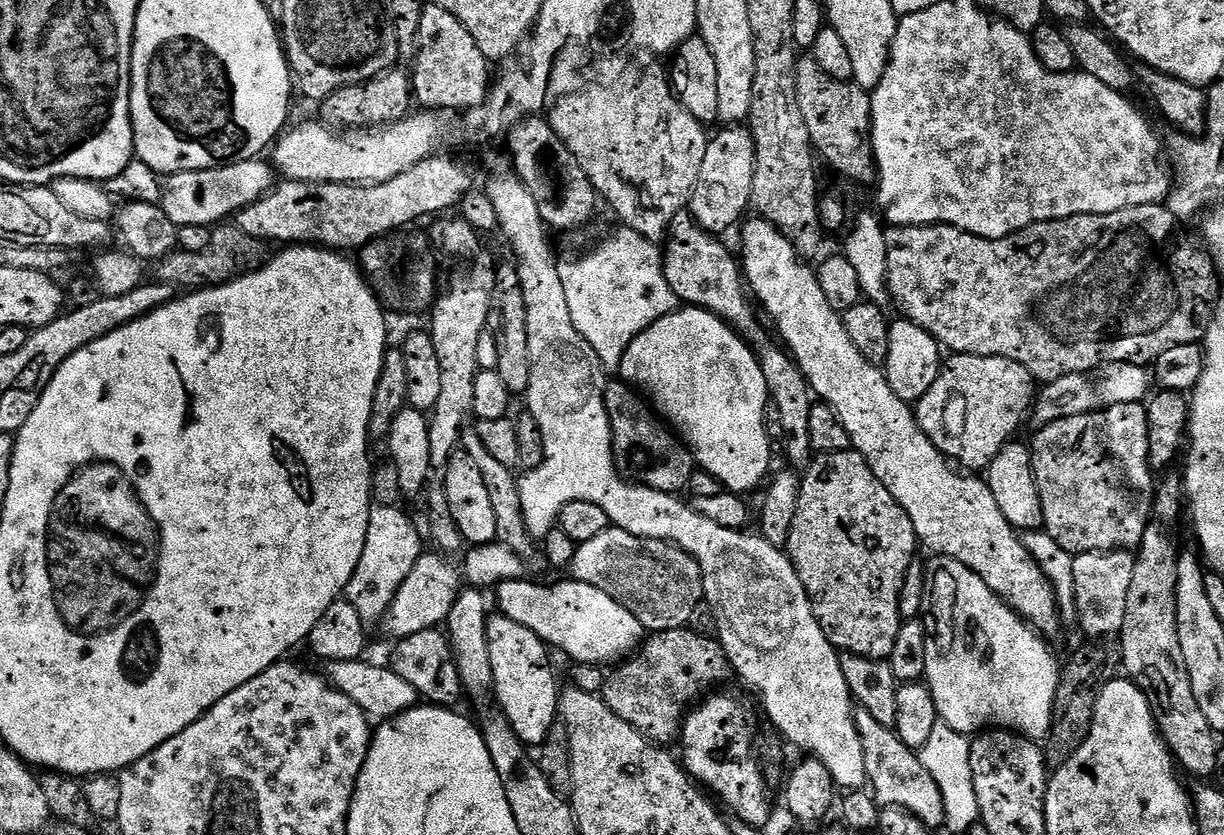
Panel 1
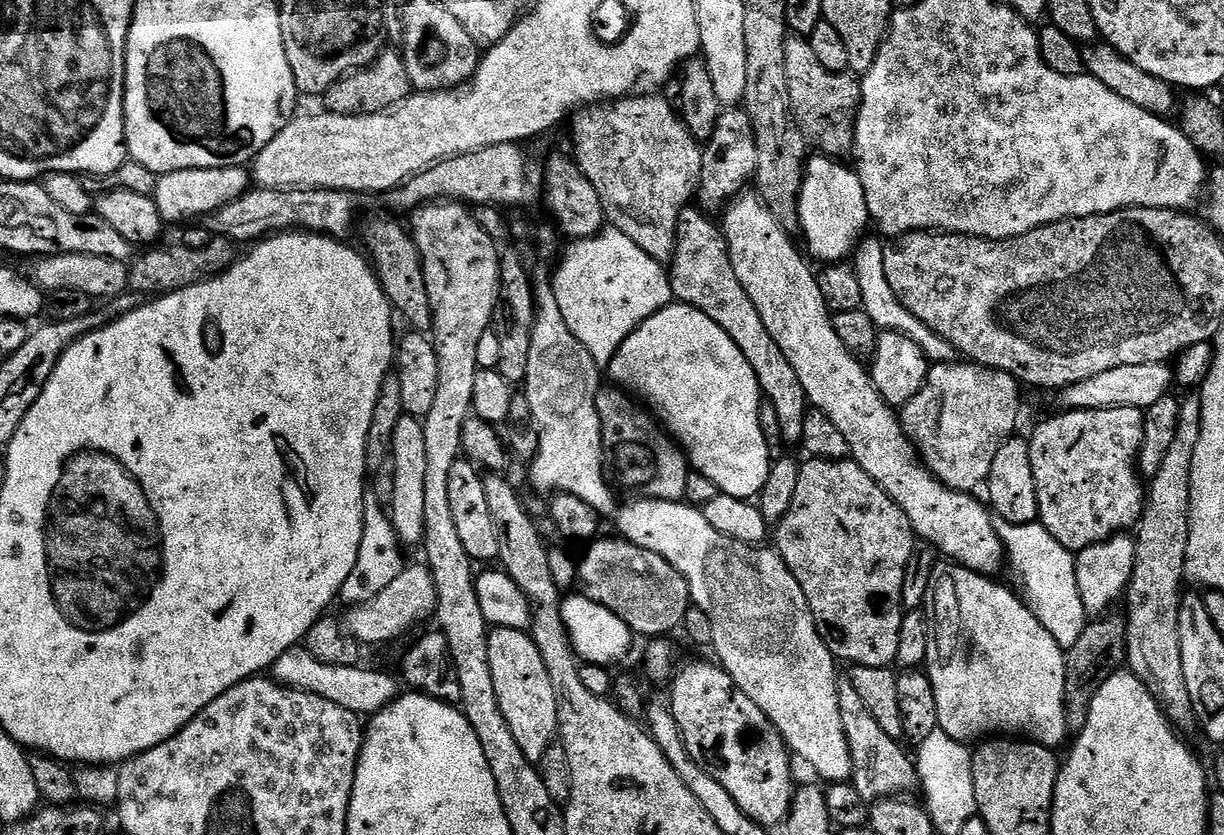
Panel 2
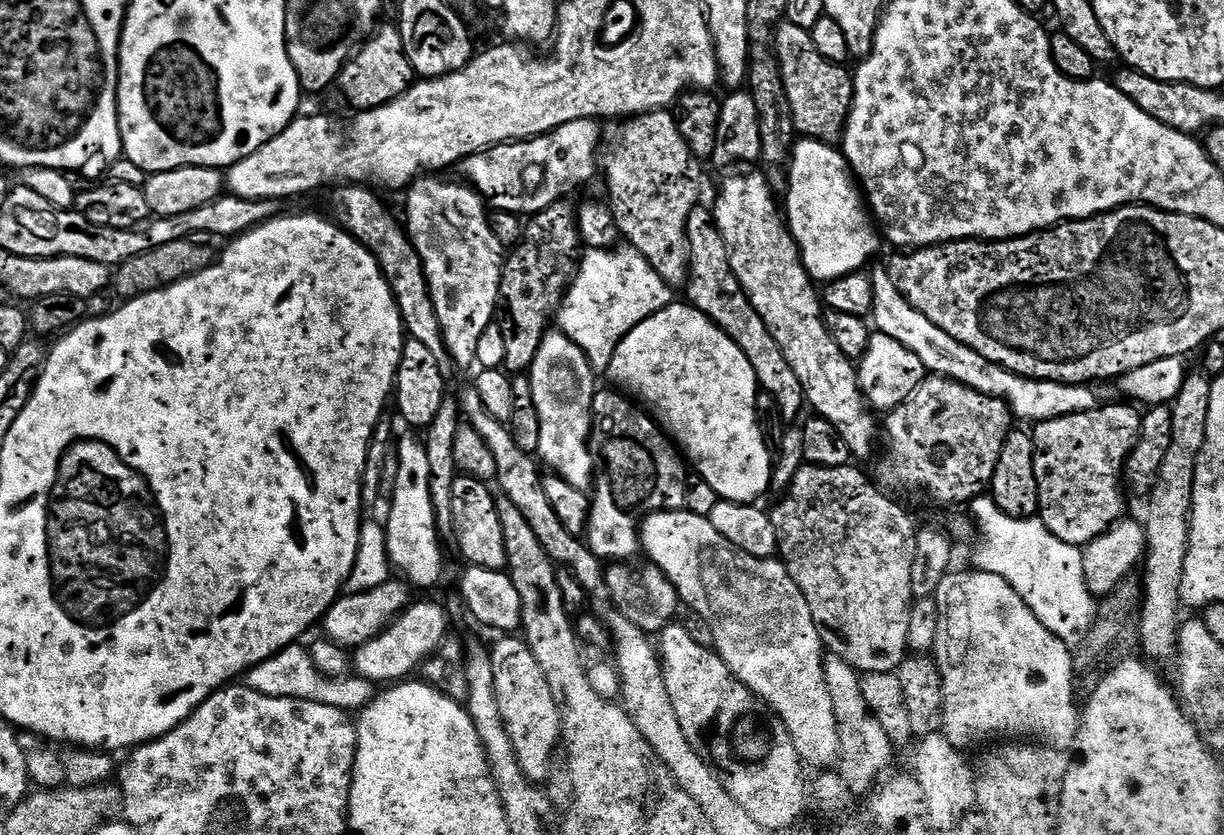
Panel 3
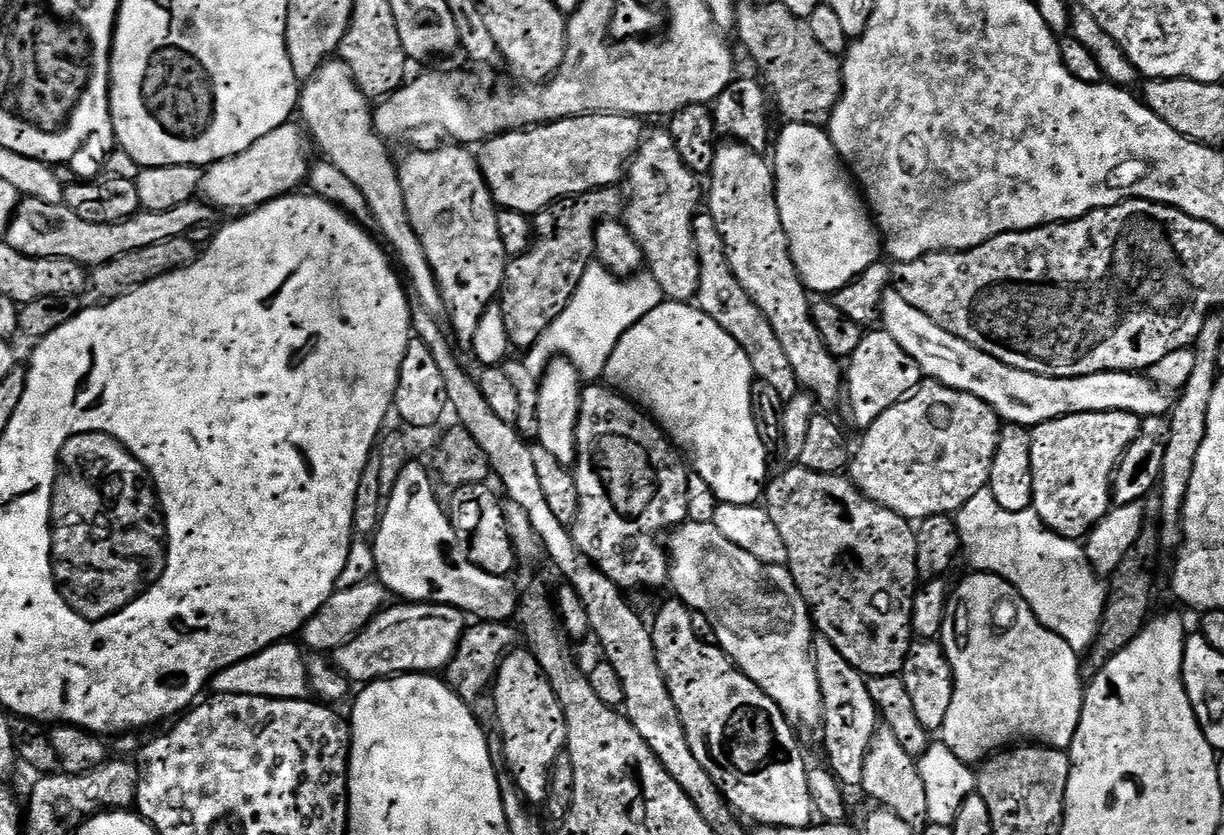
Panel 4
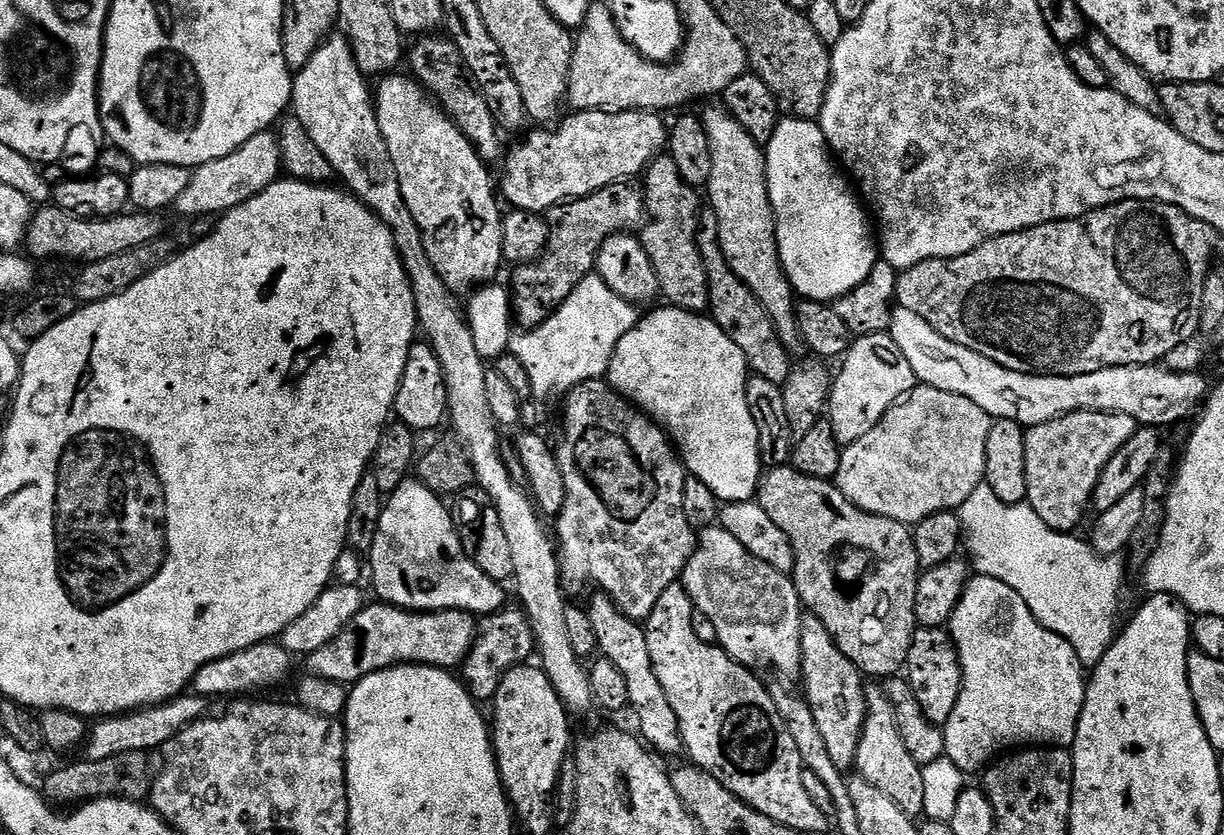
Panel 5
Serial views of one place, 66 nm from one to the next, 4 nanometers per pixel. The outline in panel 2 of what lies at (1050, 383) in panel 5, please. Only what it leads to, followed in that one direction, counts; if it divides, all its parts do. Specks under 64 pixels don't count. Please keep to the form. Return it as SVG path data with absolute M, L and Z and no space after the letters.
M865 239L854 253L854 267L858 274L858 282L862 285L863 312L876 323L877 329L884 331L885 328L888 332L896 332L892 334L897 337L911 340L913 345L928 357L929 361L955 361L958 353L952 344L946 342L934 330L930 330L930 326L926 326L918 318L914 318L914 314L910 314L910 310L906 310L906 306L902 306L898 294L894 294L890 268L886 263L886 248L883 248L876 240L867 240Z

